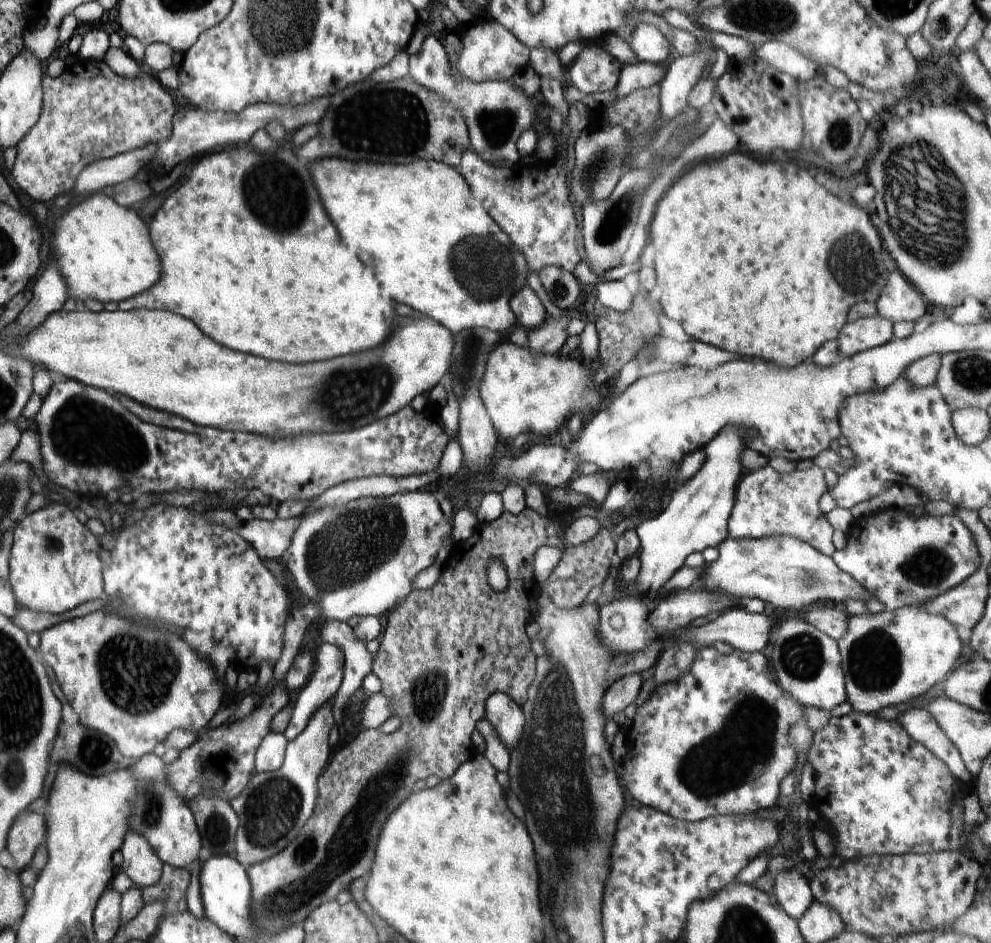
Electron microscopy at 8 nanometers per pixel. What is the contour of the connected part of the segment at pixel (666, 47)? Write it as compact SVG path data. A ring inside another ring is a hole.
M644 22L633 30L630 47L638 60L660 64L670 56L670 45L659 28Z

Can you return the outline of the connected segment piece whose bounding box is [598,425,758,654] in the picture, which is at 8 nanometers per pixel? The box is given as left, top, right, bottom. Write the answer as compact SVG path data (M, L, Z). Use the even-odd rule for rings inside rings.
M726 425L716 436L705 446L706 458L702 468L685 483L676 488L673 492L668 506L662 510L663 513L653 518L646 515L644 521L636 529L641 542L639 559L641 562L639 573L634 582L636 593L628 597L625 595L620 600L611 601L599 608L598 630L601 641L613 651L636 654L642 650L650 641L657 636L649 622L649 612L654 605L654 598L659 588L684 564L686 556L692 552L701 552L706 548L720 547L722 541L727 538L728 521L734 506L737 484L742 475L742 462L740 456L742 451L748 448L747 443L756 438L758 431L752 427L742 425Z

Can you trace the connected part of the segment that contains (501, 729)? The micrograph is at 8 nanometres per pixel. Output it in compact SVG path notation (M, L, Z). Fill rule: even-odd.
M497 692L486 699L484 718L494 727L500 742L511 753L522 738L526 722L522 707L506 693Z

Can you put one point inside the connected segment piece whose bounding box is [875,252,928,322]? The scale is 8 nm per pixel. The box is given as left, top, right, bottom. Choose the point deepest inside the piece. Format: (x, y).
(899, 300)

